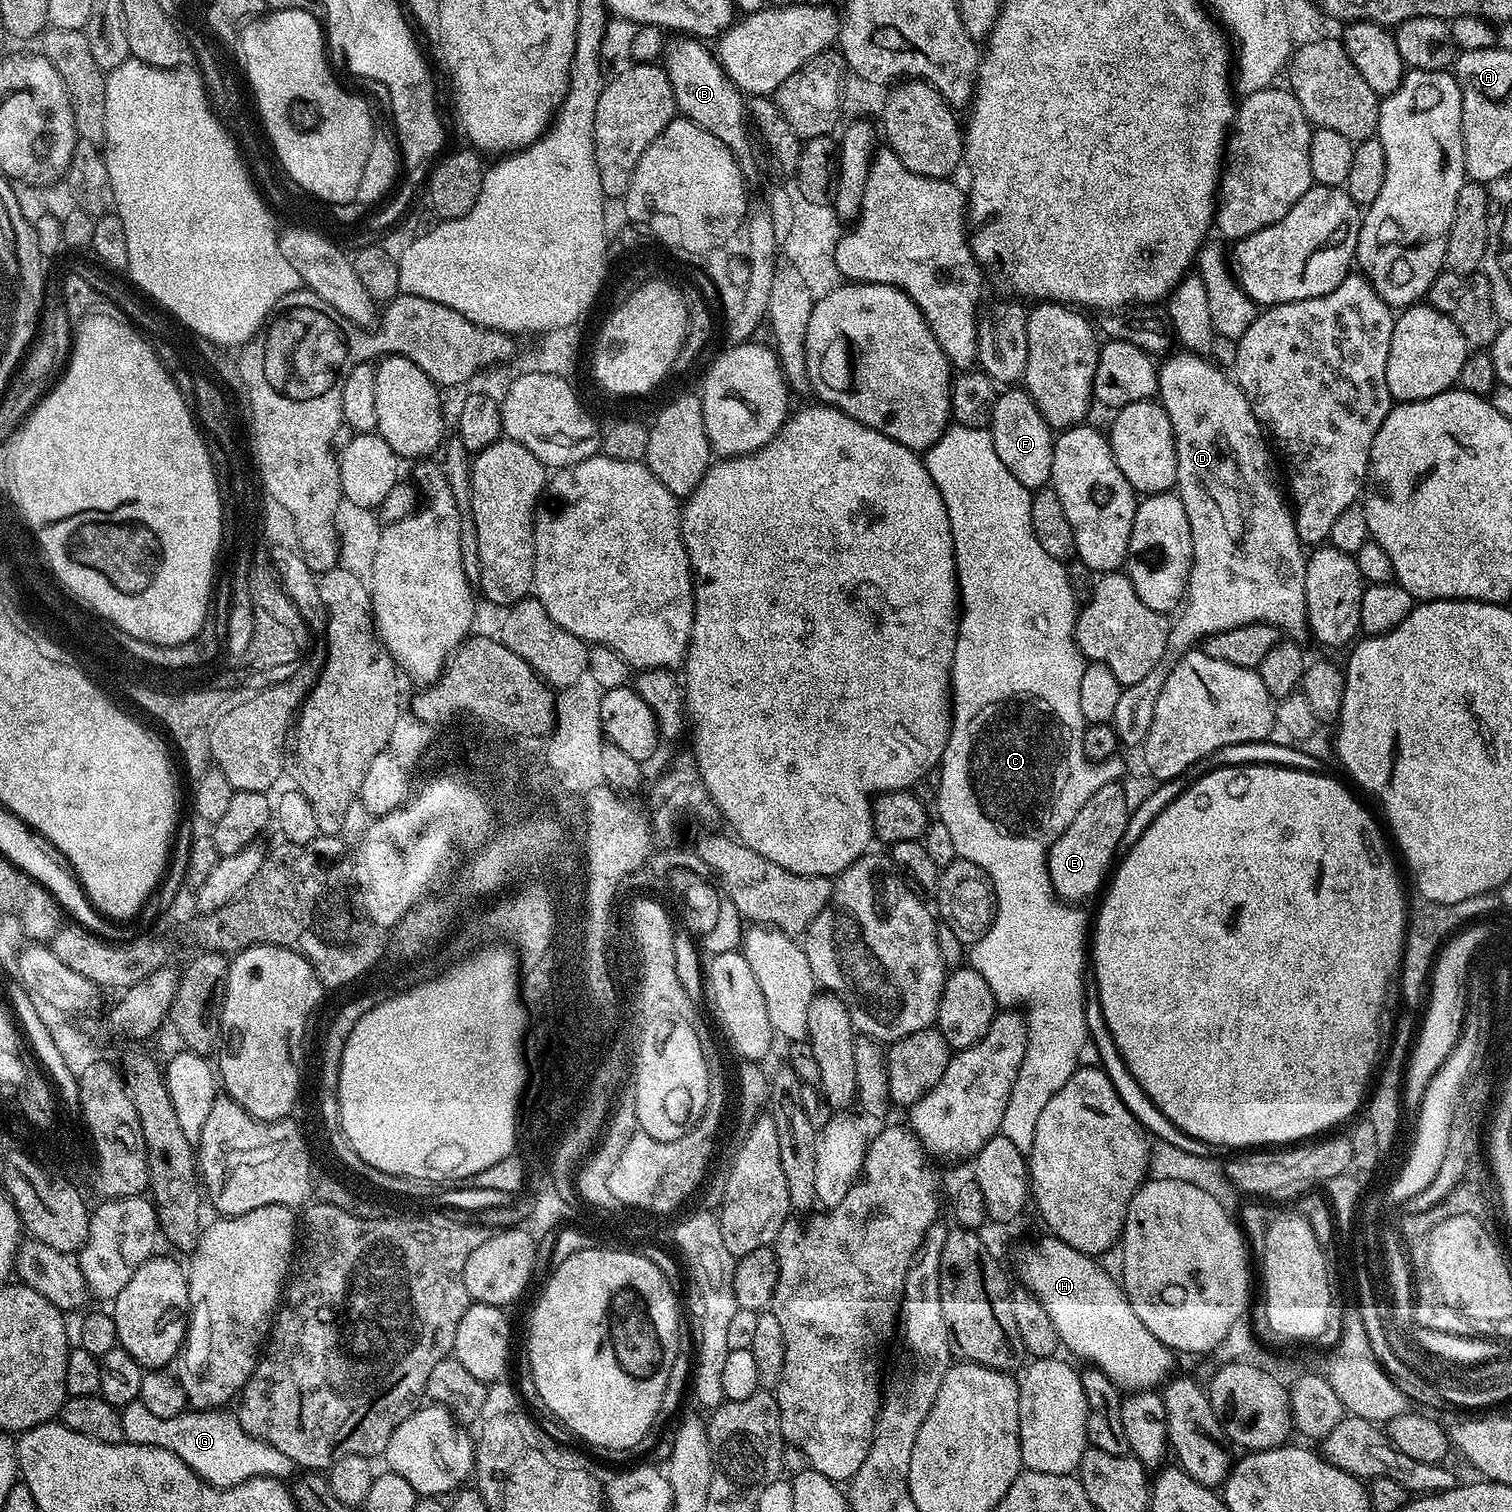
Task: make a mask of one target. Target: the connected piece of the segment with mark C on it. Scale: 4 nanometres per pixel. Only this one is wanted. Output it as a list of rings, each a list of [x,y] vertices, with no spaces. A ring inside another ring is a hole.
[[[949,426],[944,429],[944,435],[931,445],[926,452],[926,460],[928,463],[928,473],[931,474],[932,480],[938,486],[938,490],[944,499],[944,505],[948,511],[950,518],[950,526],[952,527],[952,541],[956,547],[956,579],[958,581],[958,600],[962,605],[962,615],[958,620],[958,631],[956,633],[956,649],[954,650],[954,662],[952,663],[952,686],[950,689],[950,699],[952,701],[952,729],[948,735],[948,741],[944,747],[944,756],[940,759],[938,771],[940,774],[940,782],[935,785],[936,792],[936,808],[934,804],[934,812],[940,821],[946,826],[946,830],[950,830],[954,841],[954,850],[957,857],[962,860],[970,860],[974,862],[980,869],[988,875],[988,881],[992,884],[992,894],[994,897],[994,915],[992,917],[992,925],[986,930],[983,938],[976,941],[970,948],[970,964],[978,970],[978,974],[982,974],[982,978],[986,978],[986,986],[990,986],[990,990],[994,994],[997,1005],[1000,1006],[1020,1006],[1016,1004],[1028,1004],[1028,1012],[1026,1011],[1026,1019],[1028,1021],[1028,1045],[1026,1046],[1026,1054],[1022,1058],[1022,1066],[1018,1070],[1018,1078],[1014,1082],[1014,1090],[1010,1090],[1010,1098],[1006,1102],[1006,1114],[1002,1114],[1002,1126],[1000,1132],[1006,1138],[1010,1138],[1010,1142],[1014,1142],[1014,1146],[1018,1146],[1018,1150],[1027,1153],[1032,1149],[1034,1142],[1034,1126],[1038,1122],[1038,1114],[1042,1114],[1042,1110],[1046,1110],[1046,1102],[1050,1102],[1050,1098],[1054,1098],[1054,1094],[1058,1090],[1062,1090],[1062,1086],[1070,1079],[1072,1073],[1078,1067],[1078,1049],[1081,1043],[1088,1036],[1088,1023],[1084,1017],[1084,997],[1086,989],[1084,989],[1084,968],[1086,972],[1086,945],[1090,940],[1090,920],[1084,917],[1083,907],[1077,906],[1075,903],[1067,900],[1061,900],[1052,889],[1052,883],[1048,877],[1048,850],[1060,835],[1070,826],[1070,822],[1074,822],[1074,814],[1078,814],[1078,810],[1082,810],[1082,806],[1086,806],[1088,799],[1102,786],[1119,781],[1120,764],[1116,758],[1107,759],[1101,763],[1088,760],[1083,754],[1083,734],[1086,727],[1086,721],[1082,714],[1082,707],[1079,706],[1079,686],[1082,681],[1083,670],[1086,661],[1079,648],[1076,646],[1076,618],[1078,615],[1078,603],[1076,596],[1071,590],[1071,584],[1068,581],[1067,567],[1061,561],[1050,558],[1050,554],[1046,554],[1046,550],[1042,550],[1042,546],[1038,542],[1038,538],[1032,529],[1032,519],[1030,518],[1030,506],[1032,505],[1032,492],[1022,486],[1022,482],[1018,482],[1018,478],[1014,478],[1014,474],[1010,474],[1010,470],[1006,470],[1006,466],[1002,466],[1002,458],[998,458],[998,454],[994,450],[994,442],[992,441],[992,433],[987,427],[983,428],[963,428],[959,426]]]

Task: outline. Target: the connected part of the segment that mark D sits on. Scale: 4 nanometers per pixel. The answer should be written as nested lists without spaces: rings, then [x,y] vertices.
[[[1185,350],[1173,351],[1165,364],[1159,365],[1156,374],[1156,386],[1158,389],[1158,402],[1166,410],[1170,418],[1172,433],[1176,439],[1176,483],[1174,485],[1177,496],[1186,510],[1187,521],[1190,522],[1191,542],[1192,542],[1192,570],[1189,576],[1189,582],[1186,589],[1186,605],[1180,618],[1173,621],[1168,632],[1168,647],[1177,652],[1185,651],[1193,647],[1194,642],[1199,643],[1204,637],[1215,635],[1220,632],[1233,630],[1240,626],[1250,623],[1271,624],[1285,633],[1287,637],[1300,642],[1303,637],[1307,637],[1307,618],[1308,611],[1305,606],[1305,574],[1307,561],[1307,551],[1305,550],[1303,540],[1297,533],[1295,517],[1287,506],[1285,497],[1276,486],[1272,474],[1272,454],[1268,450],[1267,444],[1262,438],[1264,430],[1257,421],[1256,415],[1250,410],[1249,403],[1246,402],[1245,394],[1231,377],[1227,376],[1211,364],[1212,360],[1196,356],[1192,352]]]

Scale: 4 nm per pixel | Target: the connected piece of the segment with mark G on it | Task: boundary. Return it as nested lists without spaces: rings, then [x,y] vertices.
[[[137,1402],[123,1405],[120,1417],[127,1443],[149,1444],[172,1451],[211,1486],[230,1488],[256,1476],[288,1480],[296,1472],[292,1459],[265,1440],[246,1434],[239,1420],[228,1410],[185,1410],[174,1418],[158,1418]]]

